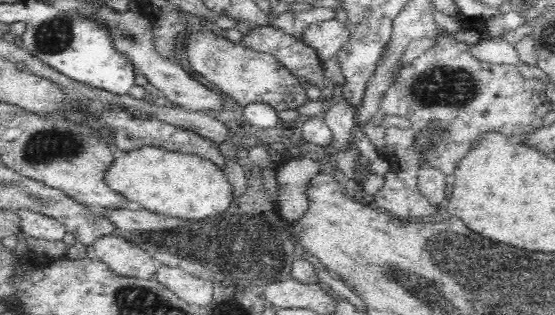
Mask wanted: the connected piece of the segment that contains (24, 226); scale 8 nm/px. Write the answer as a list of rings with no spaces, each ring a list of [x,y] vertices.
[[[24,209],[16,213],[21,218],[21,230],[26,237],[63,240],[67,233],[66,227],[51,216]]]

